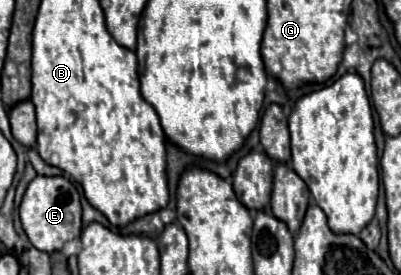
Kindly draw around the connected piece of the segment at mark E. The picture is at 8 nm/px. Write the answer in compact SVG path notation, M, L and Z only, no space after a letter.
M36 175L26 193L24 199L20 203L20 219L22 219L22 227L30 239L30 243L46 253L58 251L62 249L62 245L66 241L72 241L76 237L80 237L82 233L82 207L80 207L80 193L74 185L74 181L70 181L64 175L54 175L54 177L46 177L46 175Z

